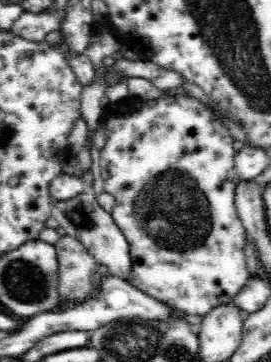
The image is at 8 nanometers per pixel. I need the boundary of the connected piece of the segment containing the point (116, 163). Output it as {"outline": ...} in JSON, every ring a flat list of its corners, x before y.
{"outline":[[127,96,125,100,113,104,107,112,109,118,109,134,107,134,107,144,101,148,101,176,103,176,103,184,105,184,105,192,113,194,115,198,115,206,111,210,111,216,115,220,115,224,121,228,121,232,125,234,125,238,129,240,129,260,131,264,131,272,127,282,137,286,141,292,145,292,147,296,153,296,155,300,167,304,169,308,185,314,187,318,191,316,205,316,207,312,211,312,213,308,221,306,221,304,229,304,233,302,233,298,245,288,245,284,251,280,251,272,247,266,247,258,243,252,245,246,245,238,247,238,247,230,235,210,235,188,241,182,241,178,237,176,235,170,235,154,233,154,233,134,231,128,225,126,223,118,217,118,217,114,205,106,199,98,195,96,159,96,157,100,141,100,141,98,133,98]]}

